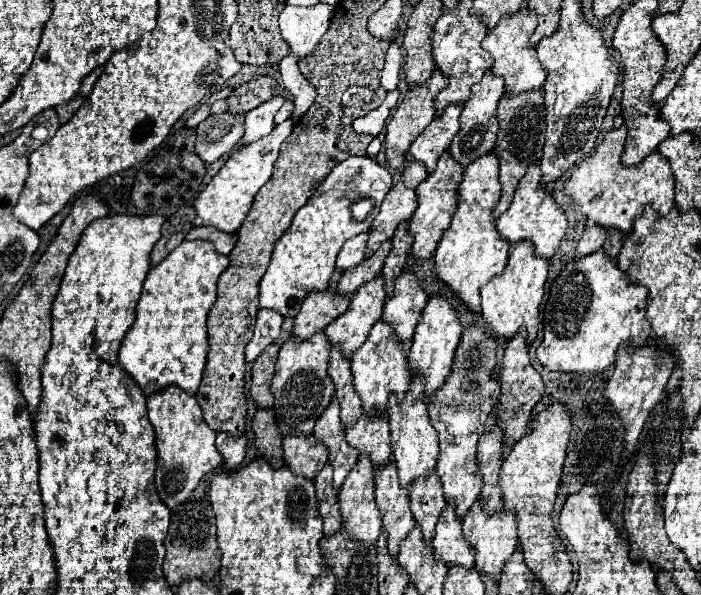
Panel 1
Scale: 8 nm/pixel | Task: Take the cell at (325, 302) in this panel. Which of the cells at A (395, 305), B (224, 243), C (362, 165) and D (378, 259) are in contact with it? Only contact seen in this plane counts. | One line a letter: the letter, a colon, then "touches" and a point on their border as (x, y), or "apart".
A: apart
B: apart
C: touches (305, 297)
D: touches (341, 295)

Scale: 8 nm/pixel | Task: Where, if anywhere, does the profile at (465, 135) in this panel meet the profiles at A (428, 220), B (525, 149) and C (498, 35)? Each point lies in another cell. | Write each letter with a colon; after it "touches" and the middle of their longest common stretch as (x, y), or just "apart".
A: touches (455, 160)
B: touches (497, 122)
C: touches (500, 78)

